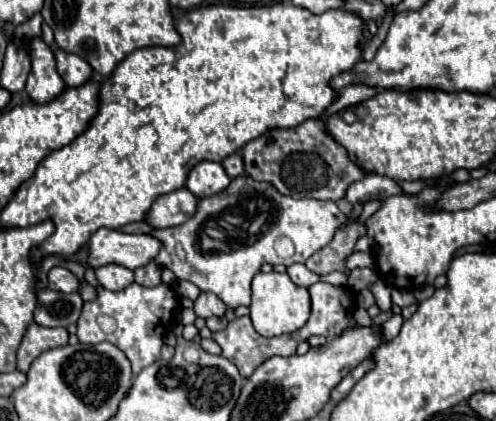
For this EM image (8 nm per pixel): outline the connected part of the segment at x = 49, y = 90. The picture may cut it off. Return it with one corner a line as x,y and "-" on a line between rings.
31,38
27,48
31,58
31,72
29,72
25,90
29,92
33,102
45,104
55,96
59,96
65,84
55,68
53,50
41,38

